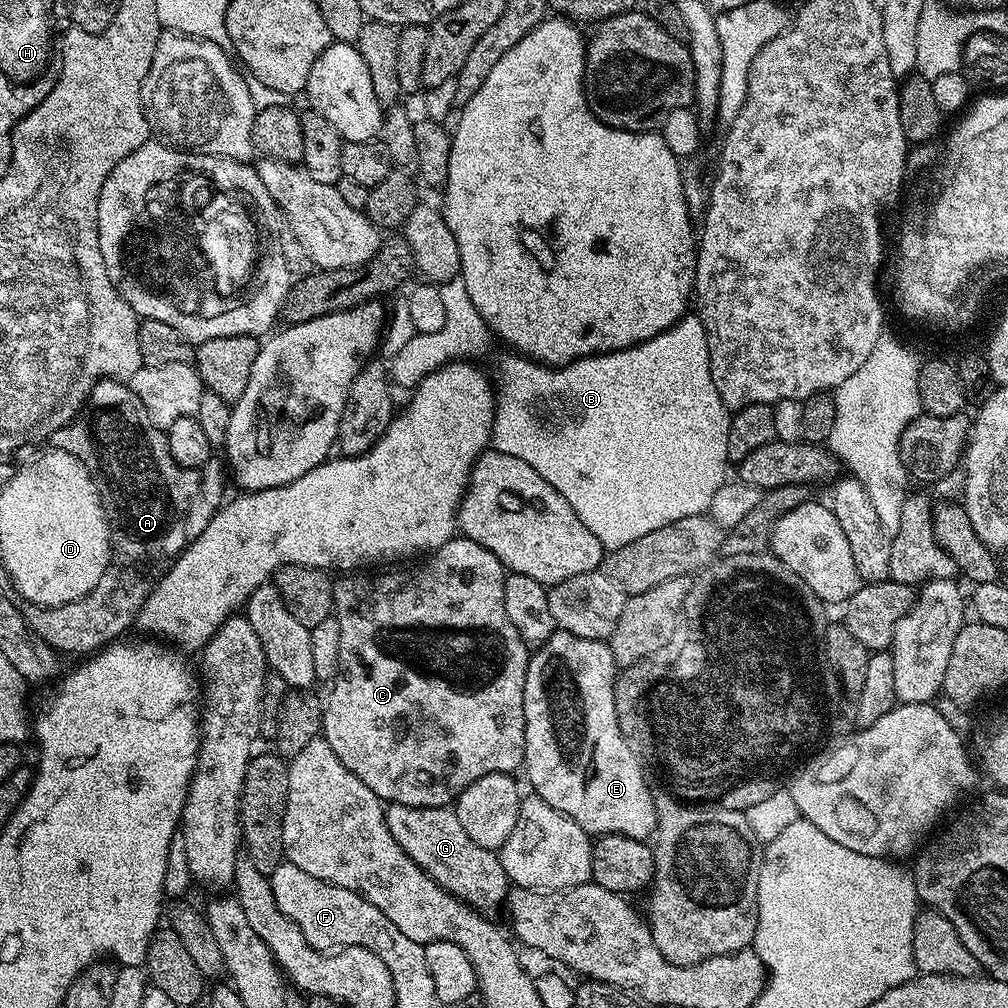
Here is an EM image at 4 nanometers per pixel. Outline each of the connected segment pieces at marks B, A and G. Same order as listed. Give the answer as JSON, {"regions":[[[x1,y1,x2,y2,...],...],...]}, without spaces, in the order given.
{"regions":[[[686,314,677,324,670,326,662,334,650,338,646,342,636,344,632,348,618,348,614,352,601,352,595,356,584,356,581,360,574,360,571,364,549,366,541,364,539,360,530,360,519,354,508,354,496,364,496,376,494,372,494,384,498,389,496,398,496,413,492,423,491,447,502,454,510,454,514,458,522,458,570,506,574,506,574,514,582,518,586,530,598,538,598,542,608,552,618,550,650,534,650,530,662,530,662,526,670,526,670,522,678,522,678,518,687,516,699,516,709,511,709,504,714,494,726,483,728,467,728,435,730,434,730,422,732,417,730,409,724,405,718,394,718,386,714,386,714,378,710,374,710,350,708,349,708,335,699,315]],[[99,380,92,388,92,393,76,419,69,422,64,429,64,435,67,436,70,445,67,445,66,451,70,455,74,455,88,468,89,475,96,482,96,489,100,492,100,501,104,506,104,513,108,517,109,527,112,533,112,559,110,561,110,570,102,574,102,578,98,582,98,586,94,586,94,590,90,594,86,594,82,599,76,600,72,604,66,606,58,606,57,608,40,608,37,604,25,603,22,608,23,616,30,627,46,640,46,642,56,650,57,653,73,652,74,655,80,656,76,658,84,658,89,654,95,654,102,648,108,647,109,644,121,639,125,635,124,631,135,625,136,615,142,610,142,606,146,602,146,598,152,591,156,589,156,583,159,582,168,568,176,561,177,556,191,544,194,538,198,538,198,534,202,534,202,530,206,530,206,526,210,522,210,518,214,518,214,514,225,503,226,496,220,493,220,480,216,476,200,476,204,474,186,474,185,469,181,468,178,462,174,462,174,454,170,454,170,446,168,445,168,437,165,429,159,428,150,418,150,414,146,414,146,410,142,406,142,402,131,390,127,383,119,380]],[[388,804,384,813,394,842,406,850,408,857,431,880,451,892,457,900,472,905,477,910,496,908,505,903,510,891,510,881,499,855,491,848,478,846,462,830,458,814,451,807,415,808,405,804]]]}

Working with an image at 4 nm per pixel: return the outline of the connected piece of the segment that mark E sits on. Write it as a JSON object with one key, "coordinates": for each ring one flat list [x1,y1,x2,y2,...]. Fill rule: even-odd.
{"coordinates":[[557,630,528,657,524,717,526,742,522,772,528,775,533,793,542,797,554,810,566,814,589,836,622,834,626,838,647,841,656,830,656,807,638,757,626,746,618,726,615,700,608,686,616,678,615,658,602,640,578,638]]}

